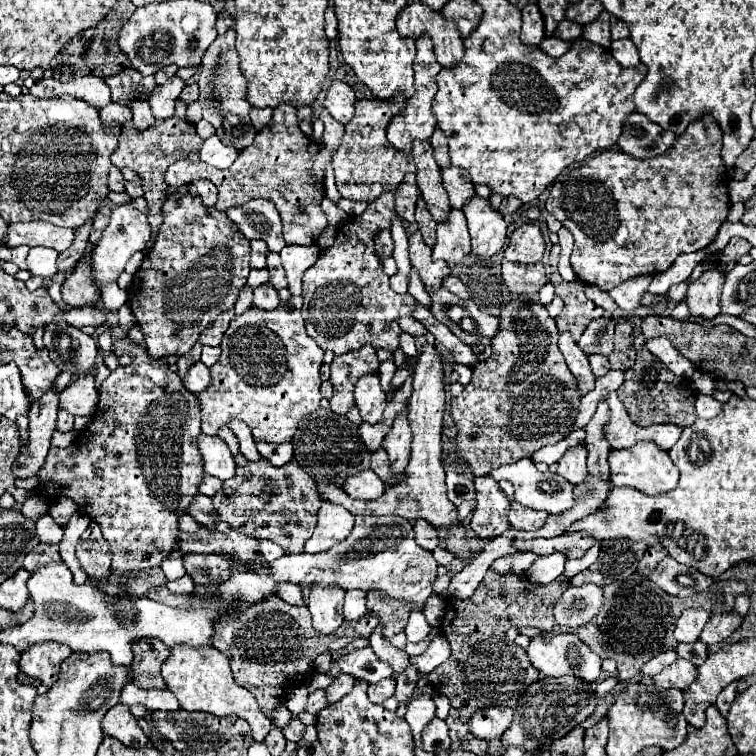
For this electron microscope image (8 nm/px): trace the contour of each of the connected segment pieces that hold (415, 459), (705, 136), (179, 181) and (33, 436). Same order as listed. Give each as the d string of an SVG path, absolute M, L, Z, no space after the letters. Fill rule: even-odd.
M425 343L417 361L417 371L413 373L413 395L407 405L407 419L413 433L411 443L411 461L407 465L407 479L387 489L379 499L375 501L359 501L345 495L341 487L333 487L329 483L317 483L317 491L321 499L327 499L335 505L345 507L353 515L399 515L407 521L415 519L427 519L433 523L433 527L449 529L453 525L459 525L457 509L447 499L447 487L445 487L445 469L441 463L441 423L445 413L445 371L443 371L443 359L433 343Z
M711 115L693 121L675 143L657 159L633 159L623 151L601 151L575 169L559 175L545 201L545 209L557 217L575 237L571 267L575 275L603 291L611 291L619 283L637 275L655 275L671 267L681 253L705 249L727 219L727 167L721 159L721 129Z
M283 103L277 109L273 109L271 121L255 135L255 141L239 153L237 161L233 167L225 171L217 171L209 167L207 163L193 163L189 159L175 161L167 173L165 181L171 187L181 187L191 183L193 179L207 179L219 189L217 197L217 209L225 211L235 205L243 205L251 199L269 199L275 203L275 207L281 213L283 221L283 237L289 245L313 245L317 237L323 233L327 227L327 215L321 211L319 203L325 195L325 185L323 185L323 169L331 161L331 155L335 147L343 139L343 125L335 121L329 111L321 109L319 119L325 125L323 131L323 143L315 143L315 139L305 137L299 131L299 119L297 111L293 105Z
M49 387L45 395L29 407L29 443L21 449L17 461L13 463L15 477L33 477L41 469L51 447L57 411L59 391L55 387Z

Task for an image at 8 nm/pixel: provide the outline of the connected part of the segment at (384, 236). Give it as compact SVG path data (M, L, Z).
M381 229L375 235L375 255L379 259L387 259L393 255L393 239L391 239L391 231L389 229Z

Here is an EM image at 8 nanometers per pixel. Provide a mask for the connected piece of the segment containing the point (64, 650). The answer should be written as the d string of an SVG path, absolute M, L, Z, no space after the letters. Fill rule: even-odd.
M39 643L29 647L21 653L19 669L33 677L35 681L43 683L45 687L55 685L59 675L59 665L71 655L73 651L59 643Z

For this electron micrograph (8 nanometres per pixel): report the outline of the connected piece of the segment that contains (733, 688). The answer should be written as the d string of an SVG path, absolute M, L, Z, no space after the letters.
M737 683L727 685L727 687L719 693L719 697L717 697L717 703L715 703L715 705L717 705L717 709L721 711L721 715L723 715L723 717L727 717L729 707L731 707L731 703L733 703L735 695L737 695Z

